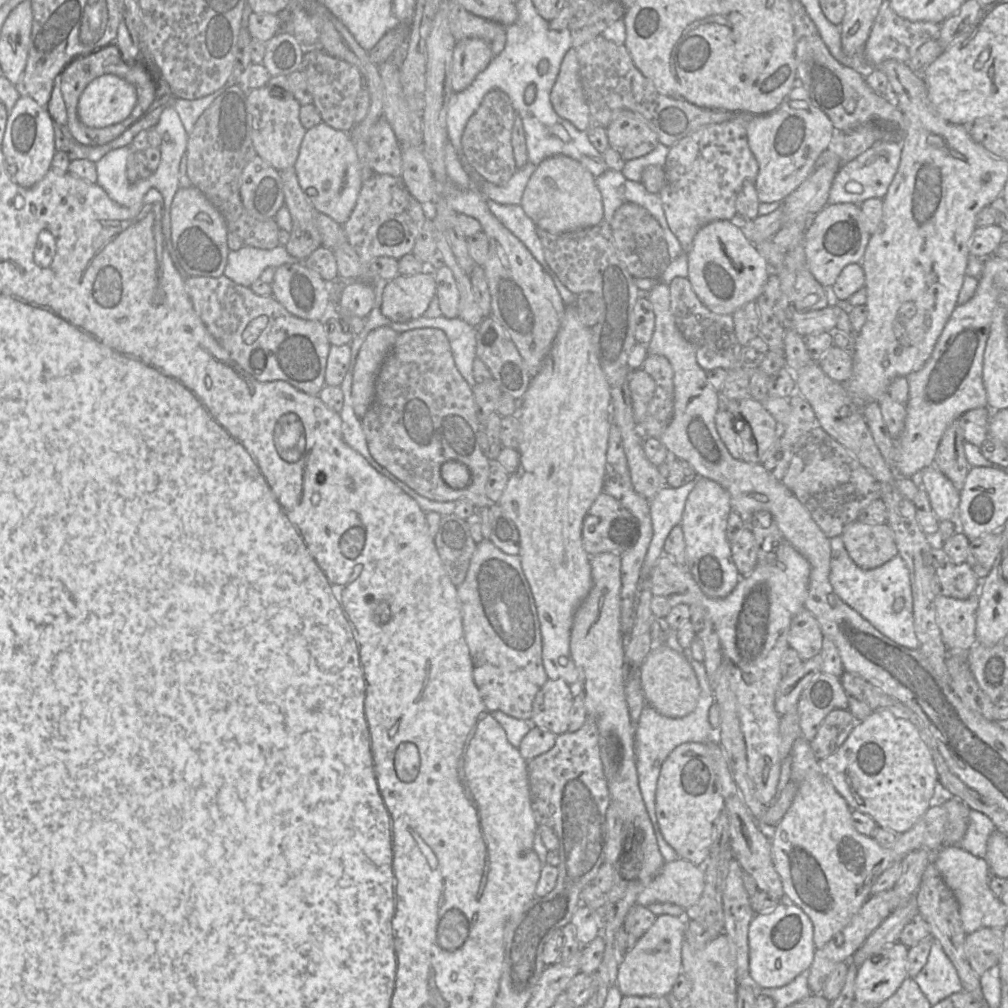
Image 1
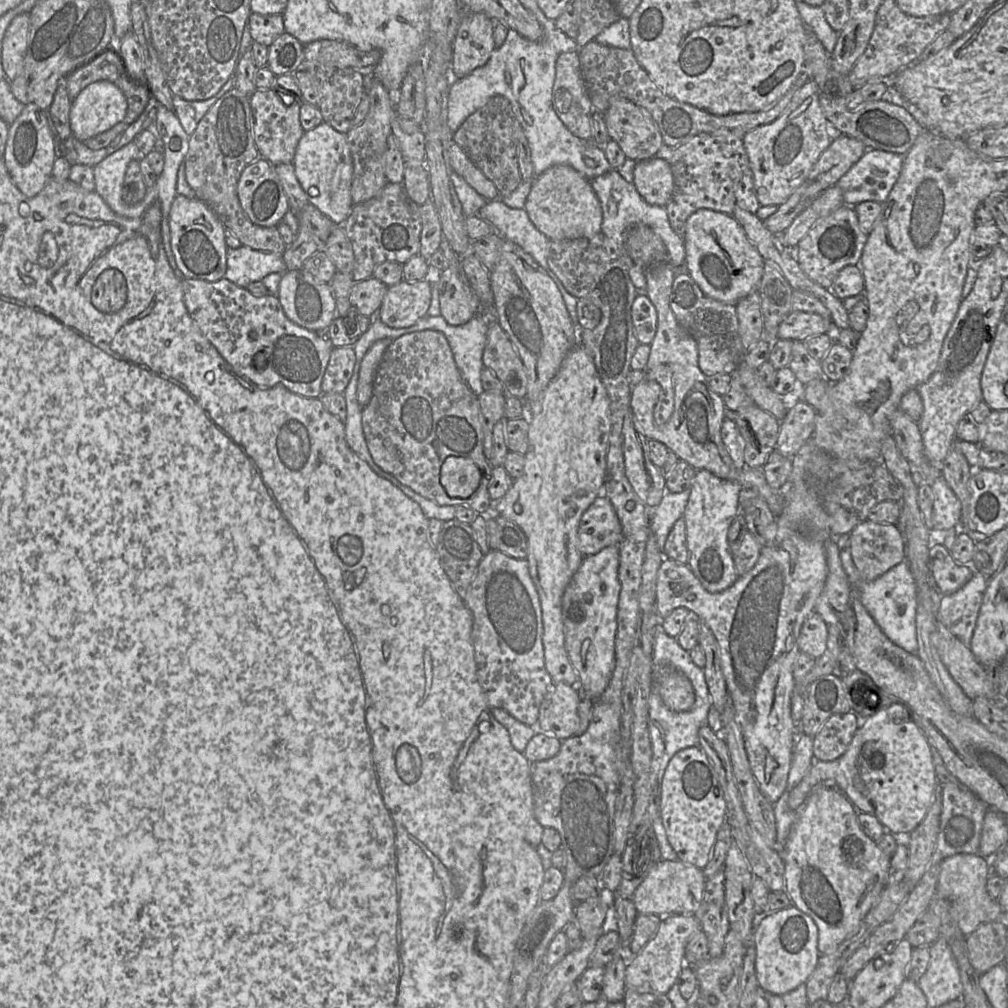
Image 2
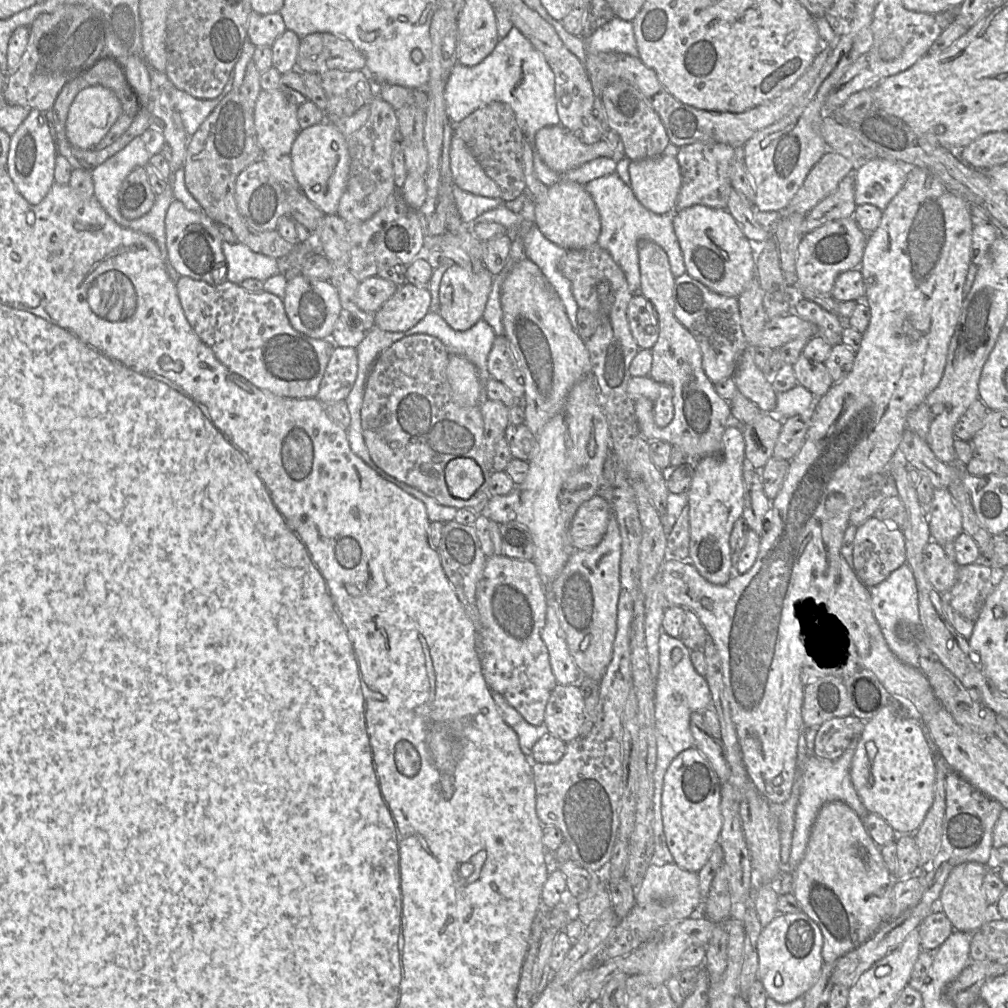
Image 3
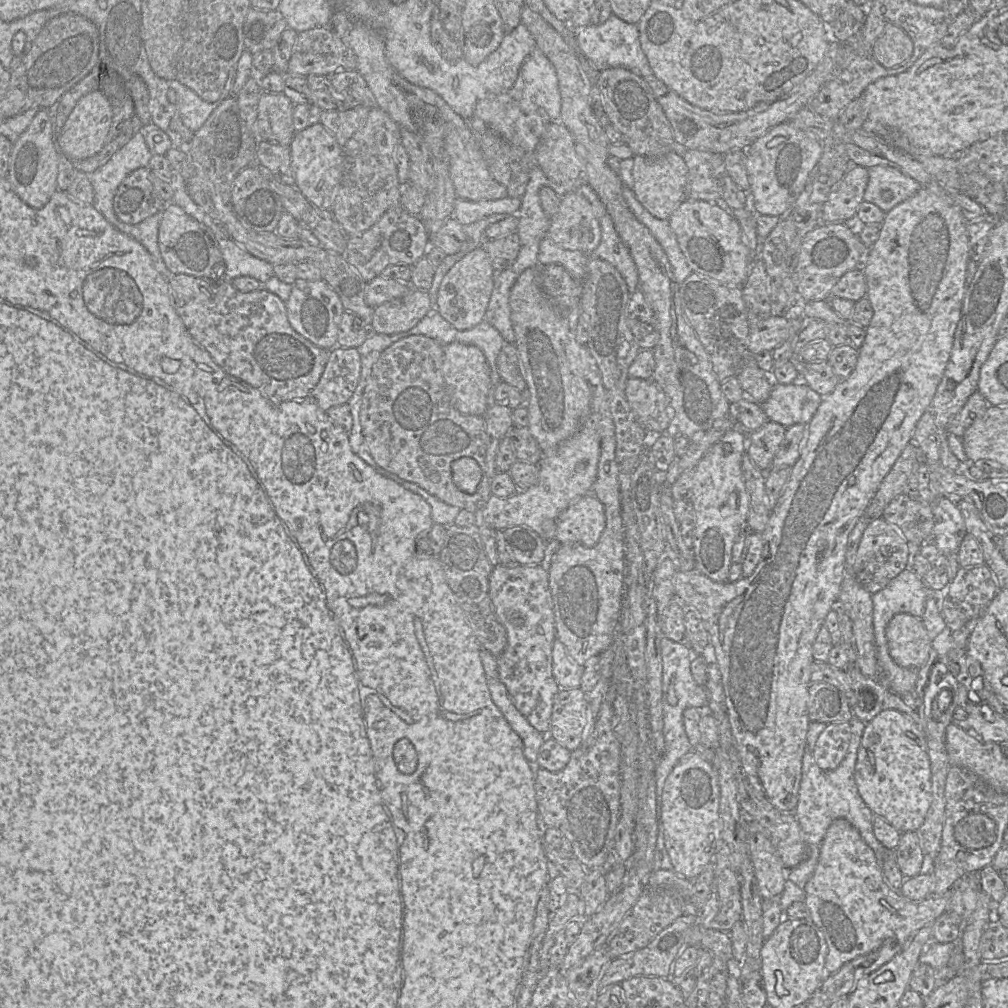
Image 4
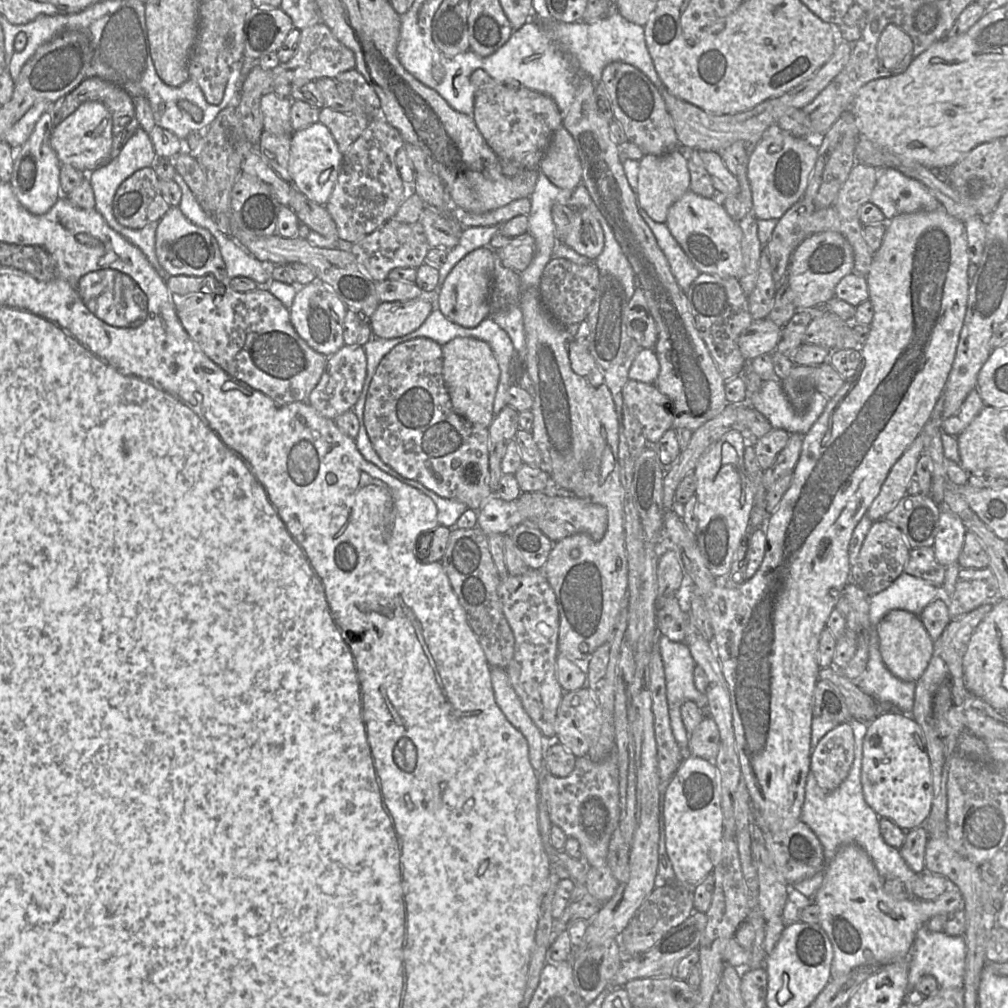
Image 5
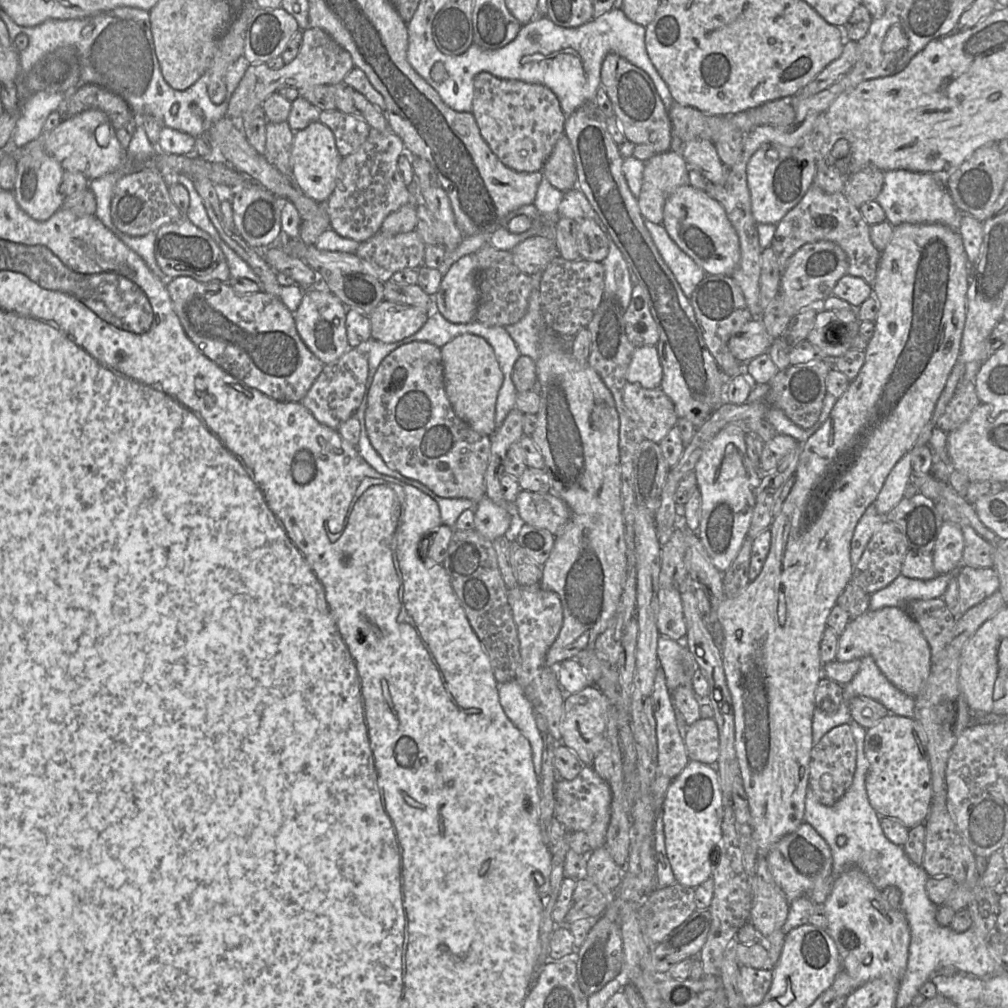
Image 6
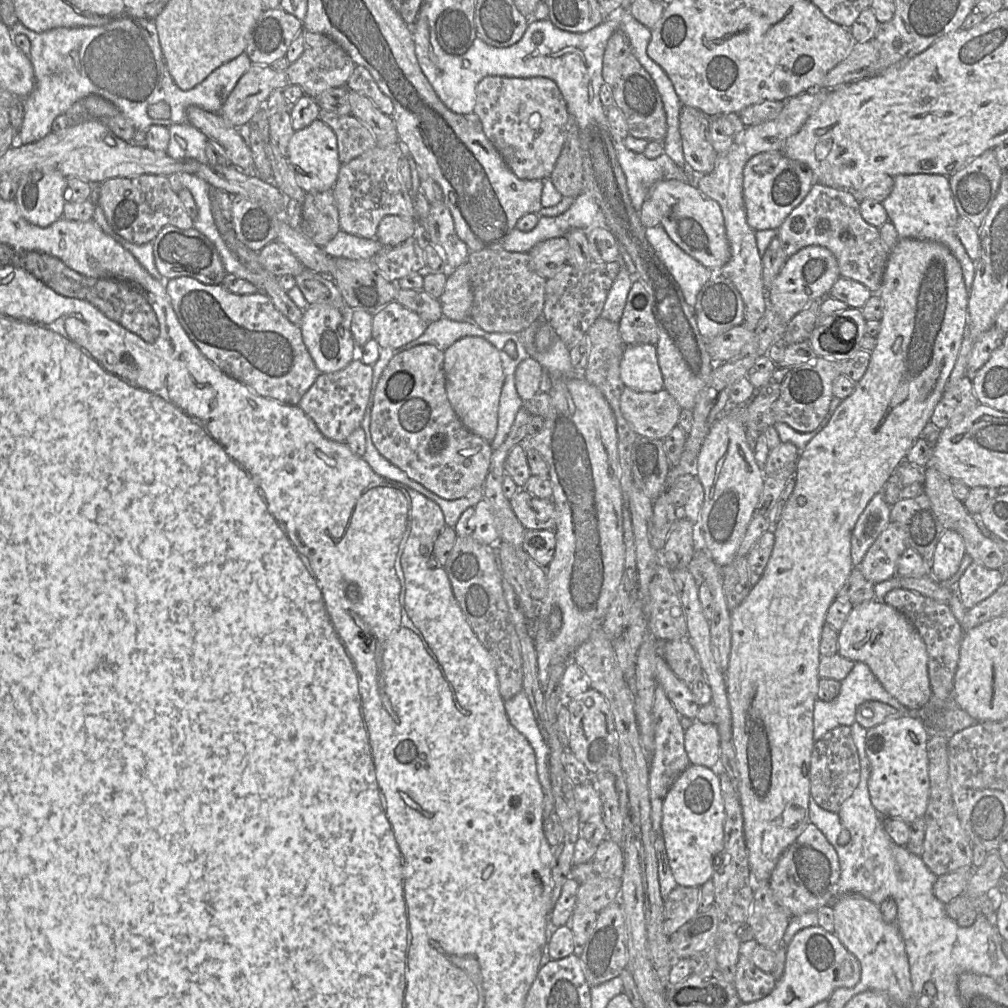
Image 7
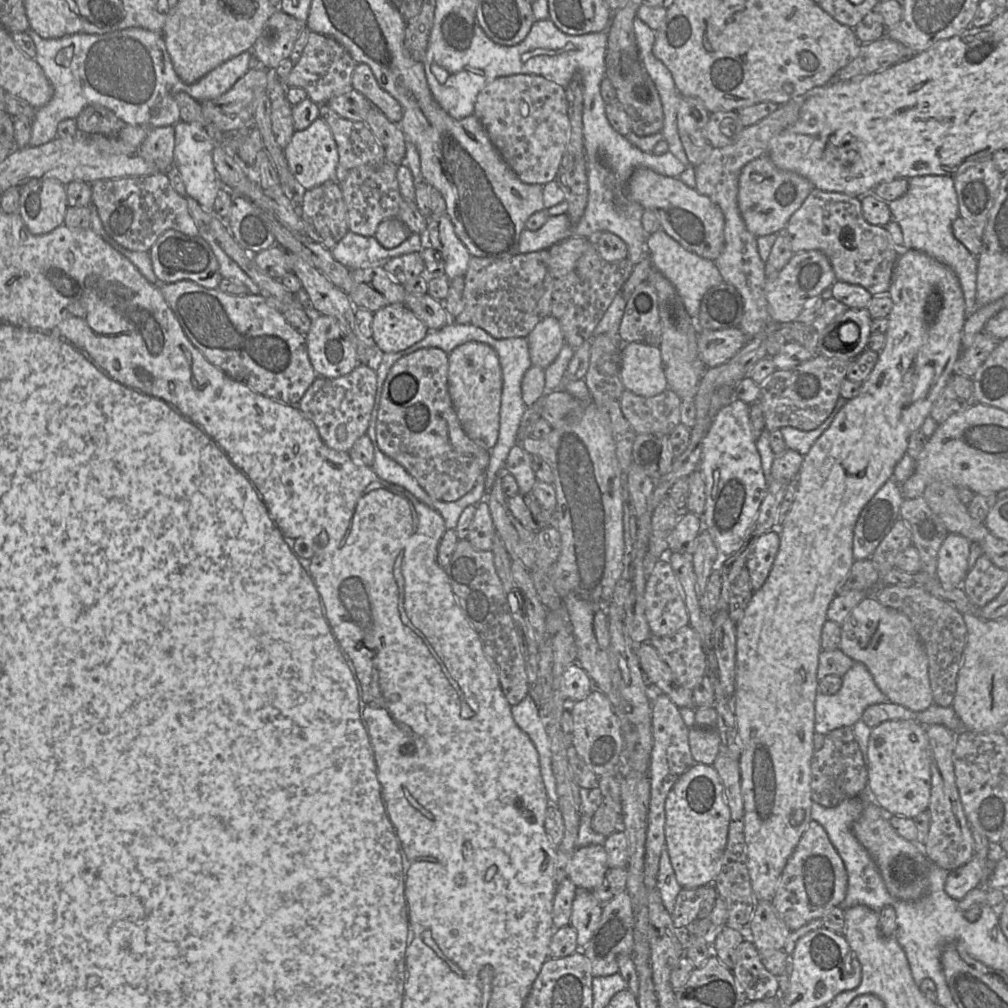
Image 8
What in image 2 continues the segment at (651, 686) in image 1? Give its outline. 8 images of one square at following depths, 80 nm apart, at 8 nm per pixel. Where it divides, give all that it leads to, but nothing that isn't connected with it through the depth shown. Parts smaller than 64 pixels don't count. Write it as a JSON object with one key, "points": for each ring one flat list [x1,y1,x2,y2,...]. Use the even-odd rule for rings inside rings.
{"points":[[672,666,654,669,653,683,663,703,672,711,685,712,695,702,693,686,687,676]]}

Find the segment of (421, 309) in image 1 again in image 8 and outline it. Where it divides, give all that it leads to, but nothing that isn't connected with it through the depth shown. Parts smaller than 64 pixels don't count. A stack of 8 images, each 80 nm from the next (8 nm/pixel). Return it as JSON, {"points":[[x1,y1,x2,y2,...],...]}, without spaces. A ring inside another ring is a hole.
{"points":[[391,304,374,312,372,339,383,353,395,353,421,341,428,333,427,326,405,304]]}

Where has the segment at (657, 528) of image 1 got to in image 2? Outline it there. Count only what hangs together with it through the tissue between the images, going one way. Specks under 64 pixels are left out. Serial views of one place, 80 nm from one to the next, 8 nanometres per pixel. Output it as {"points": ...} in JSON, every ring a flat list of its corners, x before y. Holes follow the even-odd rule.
{"points":[[690,489,680,493,666,491,659,505,650,509,650,531,661,549,675,522,683,516]]}

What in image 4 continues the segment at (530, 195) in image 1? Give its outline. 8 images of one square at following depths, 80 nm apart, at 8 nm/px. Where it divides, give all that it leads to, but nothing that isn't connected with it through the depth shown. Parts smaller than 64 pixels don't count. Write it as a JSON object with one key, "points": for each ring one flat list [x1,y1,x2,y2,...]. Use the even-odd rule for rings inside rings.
{"points":[[576,191,561,197,558,212,550,217,548,237,559,247,591,254,601,241,601,226,590,202]]}

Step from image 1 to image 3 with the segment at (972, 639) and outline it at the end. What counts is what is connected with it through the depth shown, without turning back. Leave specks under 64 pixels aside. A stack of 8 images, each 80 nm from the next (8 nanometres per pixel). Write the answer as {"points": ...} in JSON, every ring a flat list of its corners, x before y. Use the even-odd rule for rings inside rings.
{"points":[[988,563,961,566,954,585,941,594,947,620,966,640,972,635,984,603,995,588,996,579,997,572]]}

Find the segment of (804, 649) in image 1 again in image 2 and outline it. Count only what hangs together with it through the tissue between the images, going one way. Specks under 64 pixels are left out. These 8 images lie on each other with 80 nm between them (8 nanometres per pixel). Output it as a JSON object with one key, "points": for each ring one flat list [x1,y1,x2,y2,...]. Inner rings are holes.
{"points":[[812,613,803,623,798,646,801,652,818,658,827,650,828,625,818,613]]}

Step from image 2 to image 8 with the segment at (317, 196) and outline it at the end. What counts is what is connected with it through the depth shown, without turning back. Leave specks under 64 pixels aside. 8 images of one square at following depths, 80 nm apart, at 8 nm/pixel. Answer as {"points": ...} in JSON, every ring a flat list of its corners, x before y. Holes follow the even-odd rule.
{"points":[[320,117,304,130,293,133,291,141,283,149,289,170,301,190,309,190,327,181,335,180,338,151,330,127]]}

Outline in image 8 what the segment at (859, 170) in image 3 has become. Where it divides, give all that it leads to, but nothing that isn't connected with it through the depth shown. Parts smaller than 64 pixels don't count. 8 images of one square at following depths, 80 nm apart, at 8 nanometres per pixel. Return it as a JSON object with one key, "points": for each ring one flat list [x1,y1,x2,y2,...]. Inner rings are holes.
{"points":[[944,175,915,176,908,179,908,184,908,190,903,196,888,202,892,220,900,225,903,233,902,250,913,249,921,251,953,270,959,279,963,291,965,299,965,315,966,318,968,318,978,309,976,301,978,263,977,257,974,256,959,240,957,240,952,232,952,223,959,216,959,206,954,187,954,178]]}

